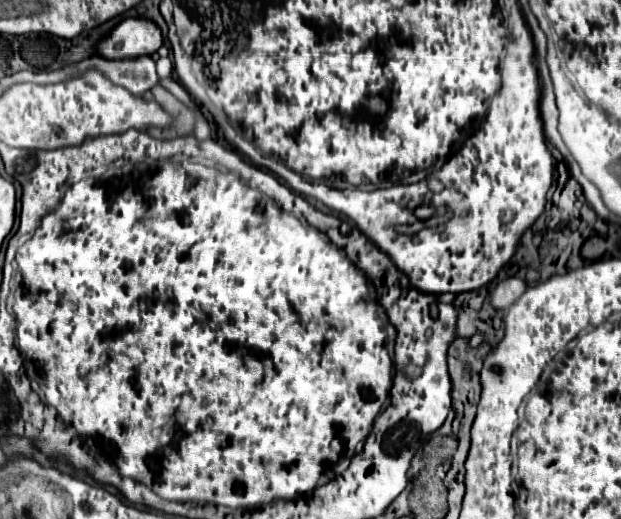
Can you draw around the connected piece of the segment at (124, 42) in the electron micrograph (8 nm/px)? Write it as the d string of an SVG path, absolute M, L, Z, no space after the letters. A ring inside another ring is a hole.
M124 19L118 23L104 43L96 45L96 53L106 59L134 59L152 55L162 45L162 33L148 19Z

